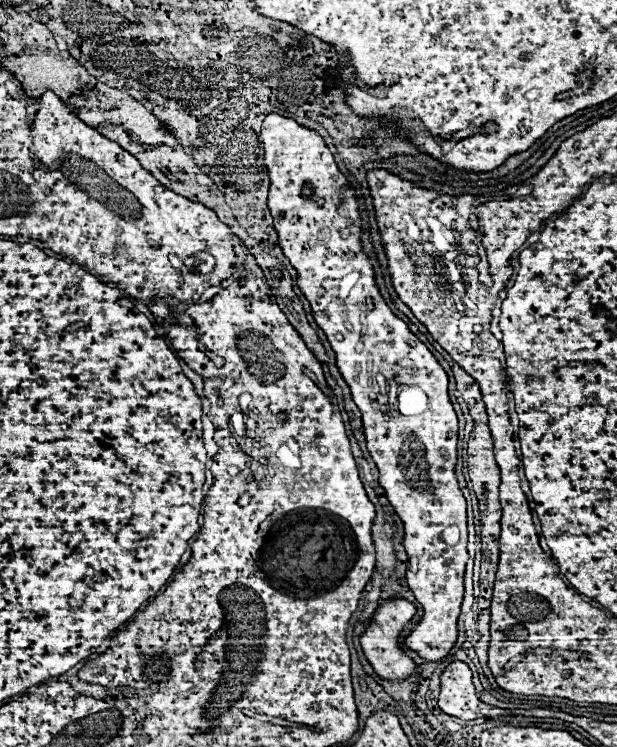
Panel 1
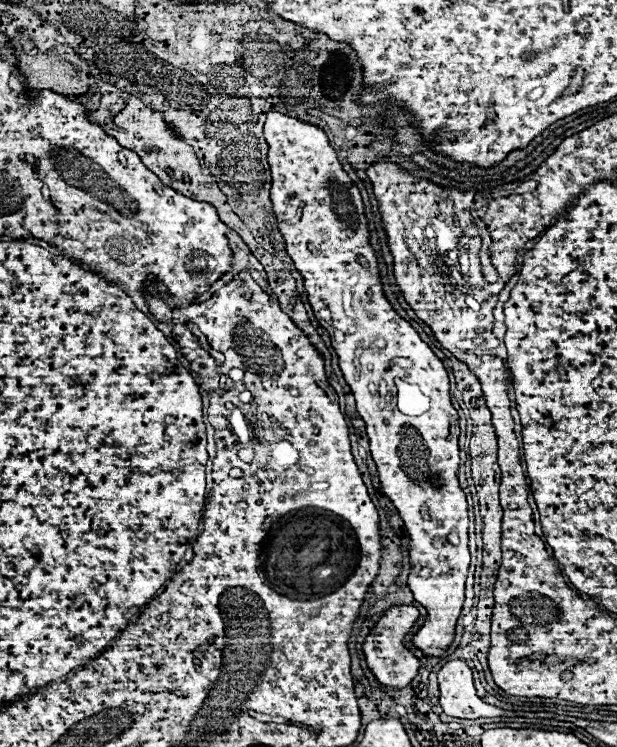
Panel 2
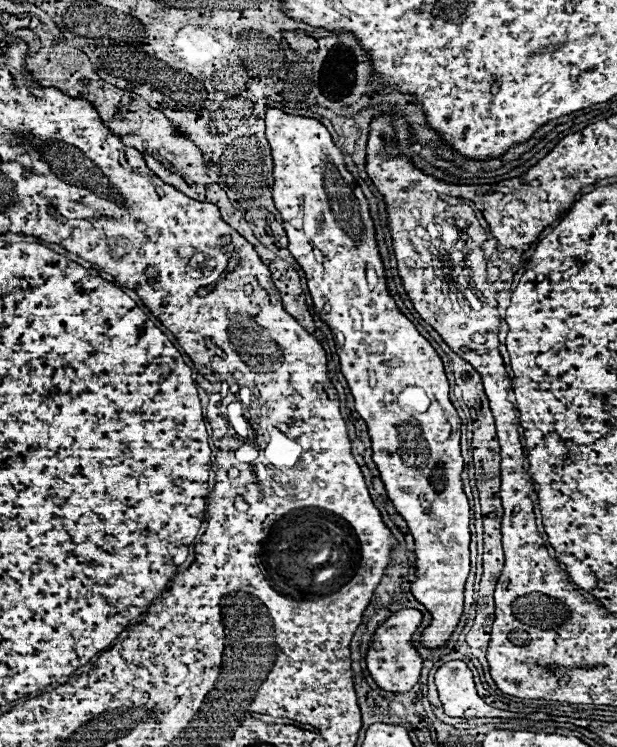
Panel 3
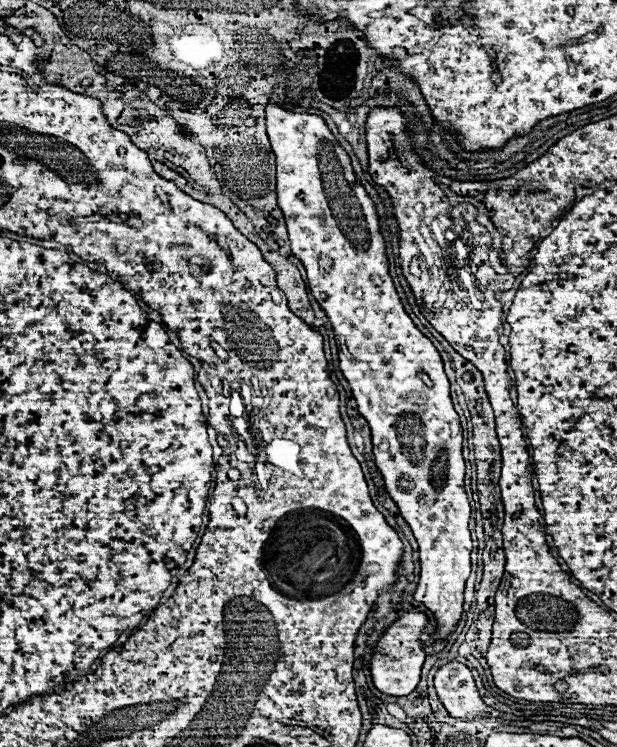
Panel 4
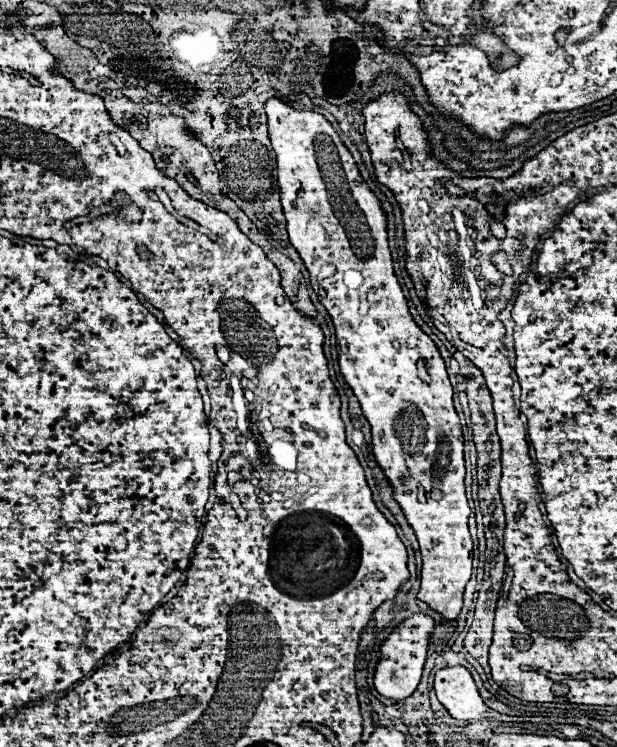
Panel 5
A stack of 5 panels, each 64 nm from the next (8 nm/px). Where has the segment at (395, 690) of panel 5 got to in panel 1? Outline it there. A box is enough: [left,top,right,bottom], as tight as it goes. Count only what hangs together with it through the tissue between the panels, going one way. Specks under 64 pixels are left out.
[360,596,416,680]

